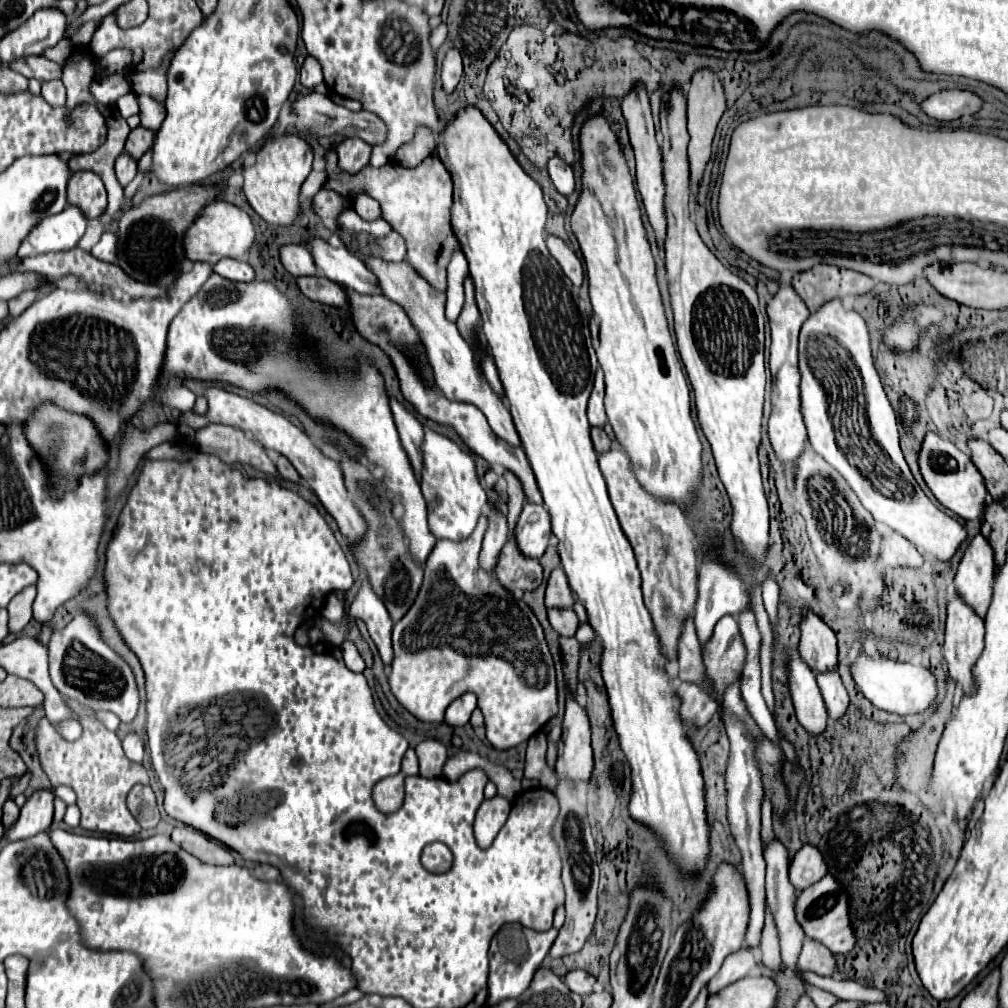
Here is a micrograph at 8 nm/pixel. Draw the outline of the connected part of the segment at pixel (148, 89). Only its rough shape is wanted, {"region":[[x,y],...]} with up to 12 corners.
{"region":[[173,55],[163,66],[127,74],[137,94],[149,94],[157,100],[167,95],[167,71]]}

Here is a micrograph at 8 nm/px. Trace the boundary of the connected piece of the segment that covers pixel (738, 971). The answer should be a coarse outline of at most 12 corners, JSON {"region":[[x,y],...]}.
{"region":[[749,948],[727,956],[709,982],[709,996],[745,978],[757,966]]}

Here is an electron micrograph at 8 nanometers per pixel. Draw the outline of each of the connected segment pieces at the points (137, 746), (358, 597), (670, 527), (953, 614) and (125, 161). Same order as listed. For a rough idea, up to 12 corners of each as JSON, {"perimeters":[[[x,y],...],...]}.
{"perimeters":[[[137,732],[123,738],[125,756],[143,762],[145,746]],[[367,578],[343,622],[360,618],[389,670],[393,622]],[[621,450],[599,454],[633,546],[643,600],[675,660],[697,600],[679,508],[637,484]],[[957,594],[947,602],[943,656],[959,692],[973,688],[983,620]],[[125,152],[117,156],[115,172],[121,186],[137,174],[137,160]]]}

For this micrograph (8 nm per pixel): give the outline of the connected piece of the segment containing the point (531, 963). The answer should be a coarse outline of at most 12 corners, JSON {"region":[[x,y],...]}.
{"region":[[501,926],[489,948],[489,1006],[529,988],[557,928]]}

